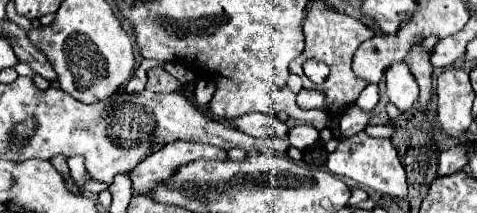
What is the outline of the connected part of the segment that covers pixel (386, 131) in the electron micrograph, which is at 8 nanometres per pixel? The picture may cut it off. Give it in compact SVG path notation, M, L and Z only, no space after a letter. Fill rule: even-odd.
M388 124L388 125L368 125L364 129L364 131L372 137L377 138L390 138L393 133L395 132L394 126Z

